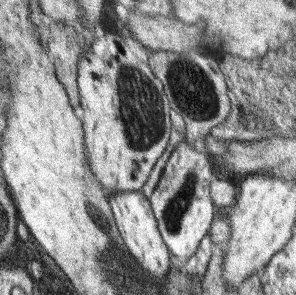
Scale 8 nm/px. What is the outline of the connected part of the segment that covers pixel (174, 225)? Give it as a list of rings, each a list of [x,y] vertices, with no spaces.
[[[180,132],[184,142],[180,143],[168,160],[160,181],[149,198],[150,207],[158,224],[158,230],[170,251],[185,261],[197,250],[202,238],[217,216],[217,209],[210,198],[210,182],[214,178],[214,166],[207,151],[197,152],[188,143],[187,132]]]

